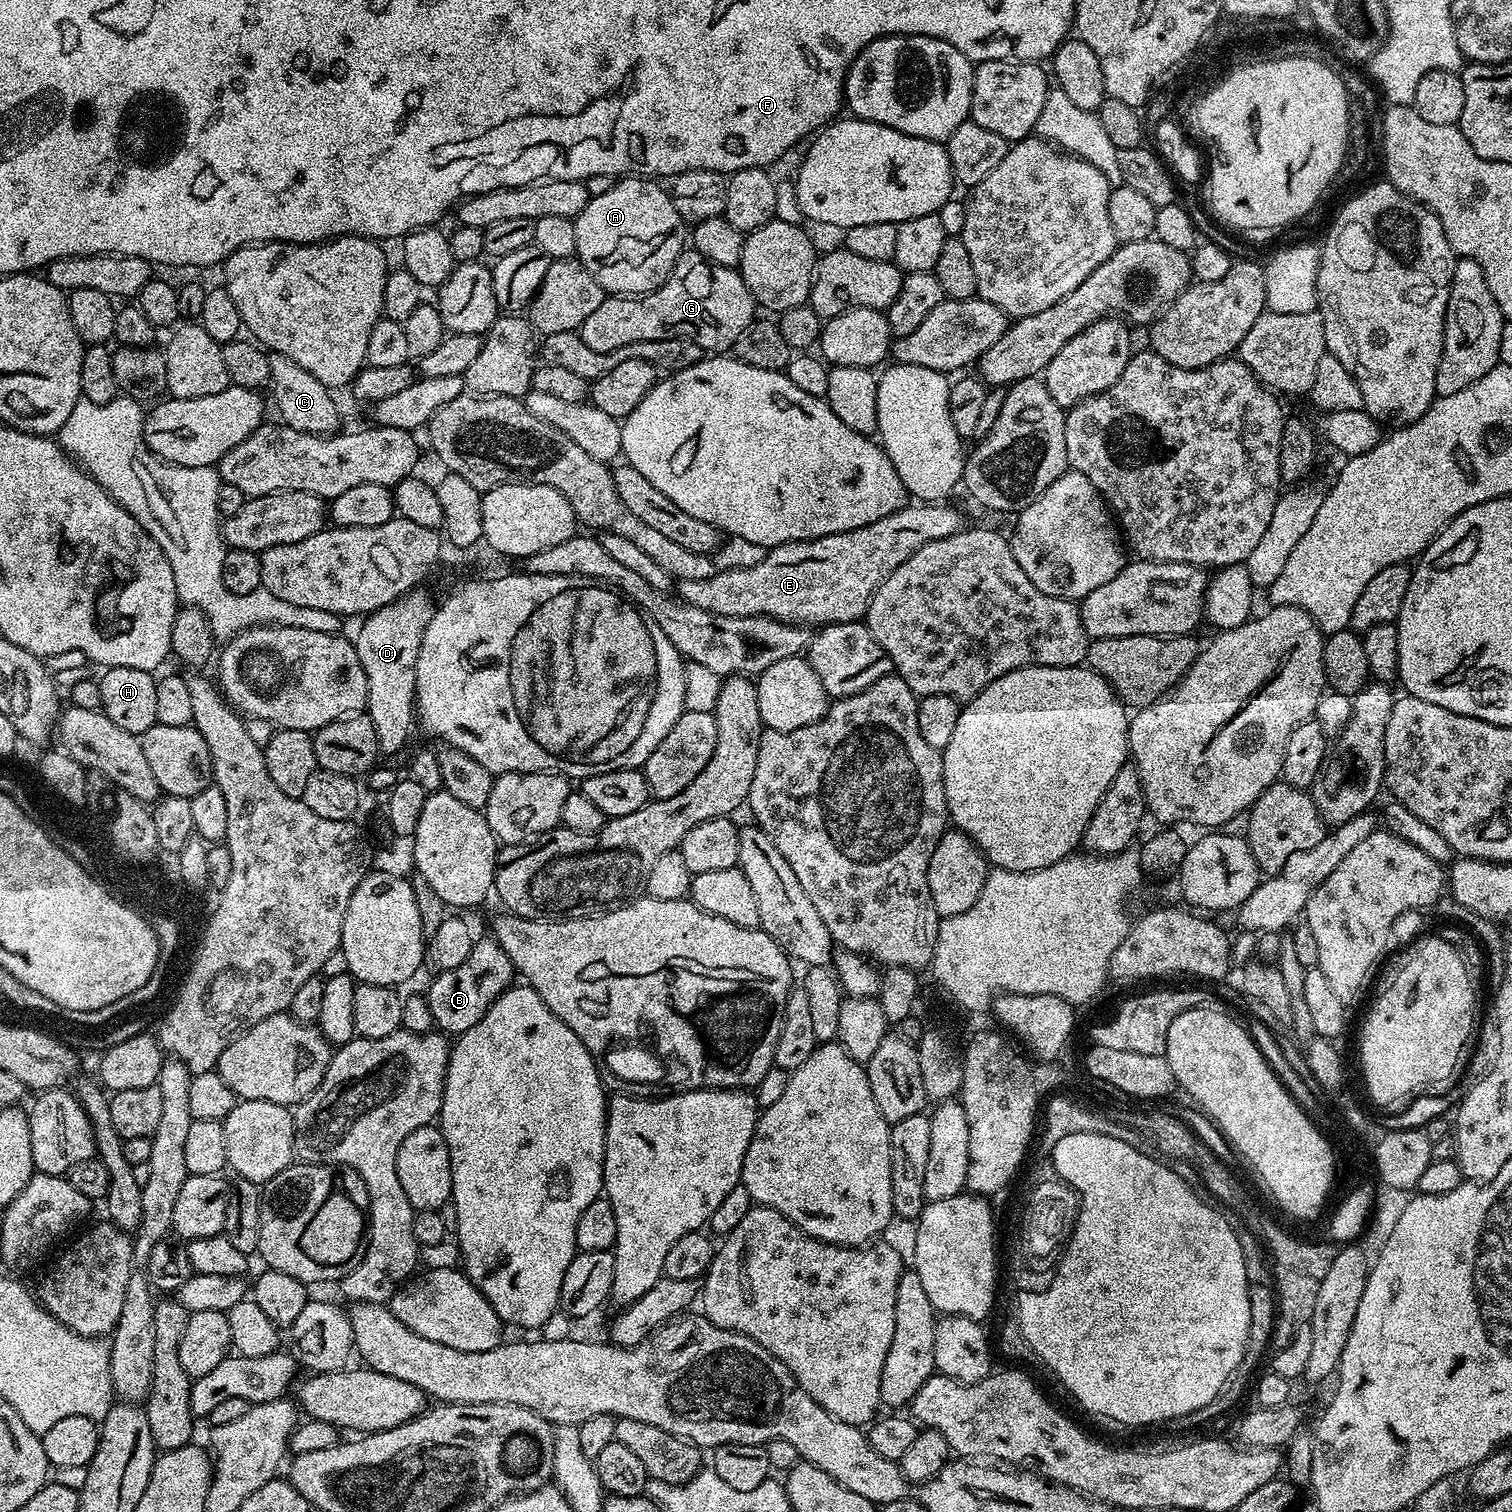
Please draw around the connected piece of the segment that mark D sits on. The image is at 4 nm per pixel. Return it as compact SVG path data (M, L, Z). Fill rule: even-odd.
M417 586L405 596L399 596L394 602L382 606L377 612L369 612L363 617L360 633L354 636L358 662L362 662L362 670L366 670L366 686L368 687L368 706L366 715L374 722L374 734L378 734L378 746L385 757L392 756L404 748L404 743L412 736L412 724L417 723L416 715L416 667L418 666L418 650L422 646L422 634L430 622L434 611L434 600L427 592L427 587Z

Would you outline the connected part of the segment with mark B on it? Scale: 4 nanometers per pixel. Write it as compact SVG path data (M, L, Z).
M494 938L477 939L473 943L470 954L466 954L466 962L450 972L436 974L432 985L426 989L432 1023L441 1033L459 1034L470 1030L488 1012L497 998L507 988L513 987L514 969L506 950Z

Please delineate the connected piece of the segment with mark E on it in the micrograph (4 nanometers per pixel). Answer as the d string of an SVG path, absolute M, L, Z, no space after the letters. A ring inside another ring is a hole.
M912 502L899 508L894 514L878 518L878 522L870 522L870 526L862 526L858 530L830 534L817 540L792 540L788 544L779 544L777 548L765 551L758 566L716 572L710 578L701 580L679 581L679 599L698 606L698 610L723 616L769 616L771 620L801 626L855 624L867 617L872 595L878 590L878 586L886 578L890 578L890 574L894 574L894 570L898 570L898 566L902 566L902 562L906 562L906 558L910 558L914 550L926 546L926 542L950 538L950 534L965 527L966 521L960 517L959 510L947 506L944 502Z

